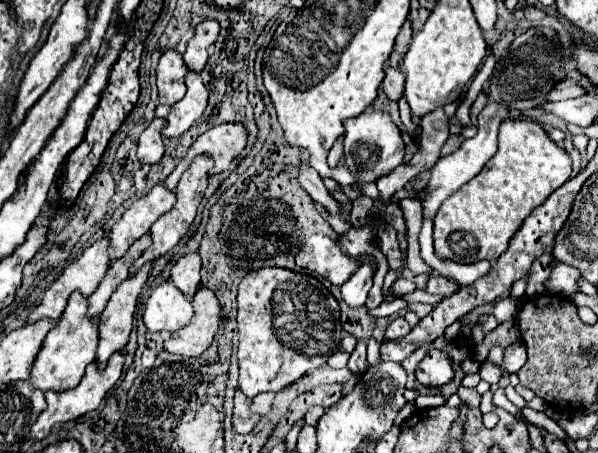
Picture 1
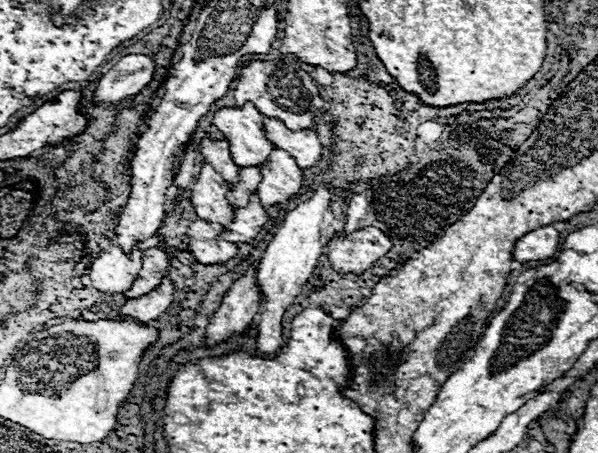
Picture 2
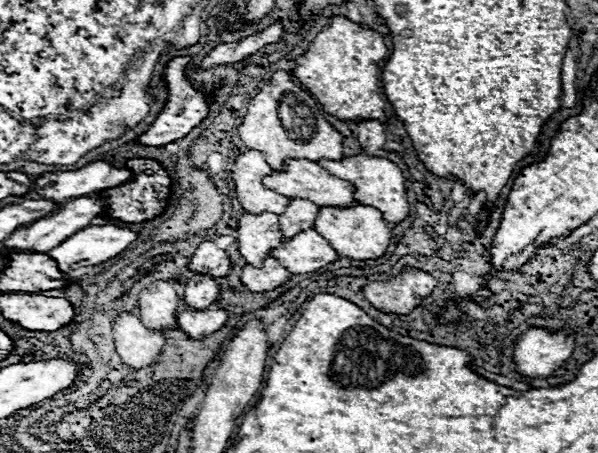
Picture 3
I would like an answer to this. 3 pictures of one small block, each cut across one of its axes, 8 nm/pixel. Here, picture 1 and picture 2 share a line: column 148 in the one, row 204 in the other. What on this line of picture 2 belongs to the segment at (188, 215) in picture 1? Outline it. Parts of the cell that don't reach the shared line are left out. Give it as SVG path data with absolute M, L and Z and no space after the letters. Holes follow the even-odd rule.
M252 194L244 208L234 206L234 220L230 226L224 226L224 232L220 234L218 240L228 240L234 244L252 242L266 222L268 222L268 214L260 204L258 196Z

